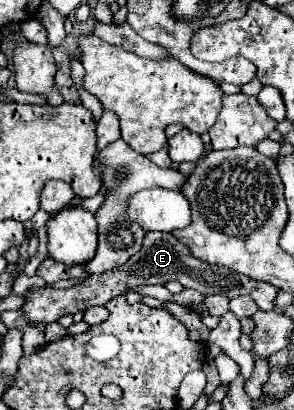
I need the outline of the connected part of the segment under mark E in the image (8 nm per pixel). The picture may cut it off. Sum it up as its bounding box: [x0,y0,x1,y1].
[20,232,278,324]

